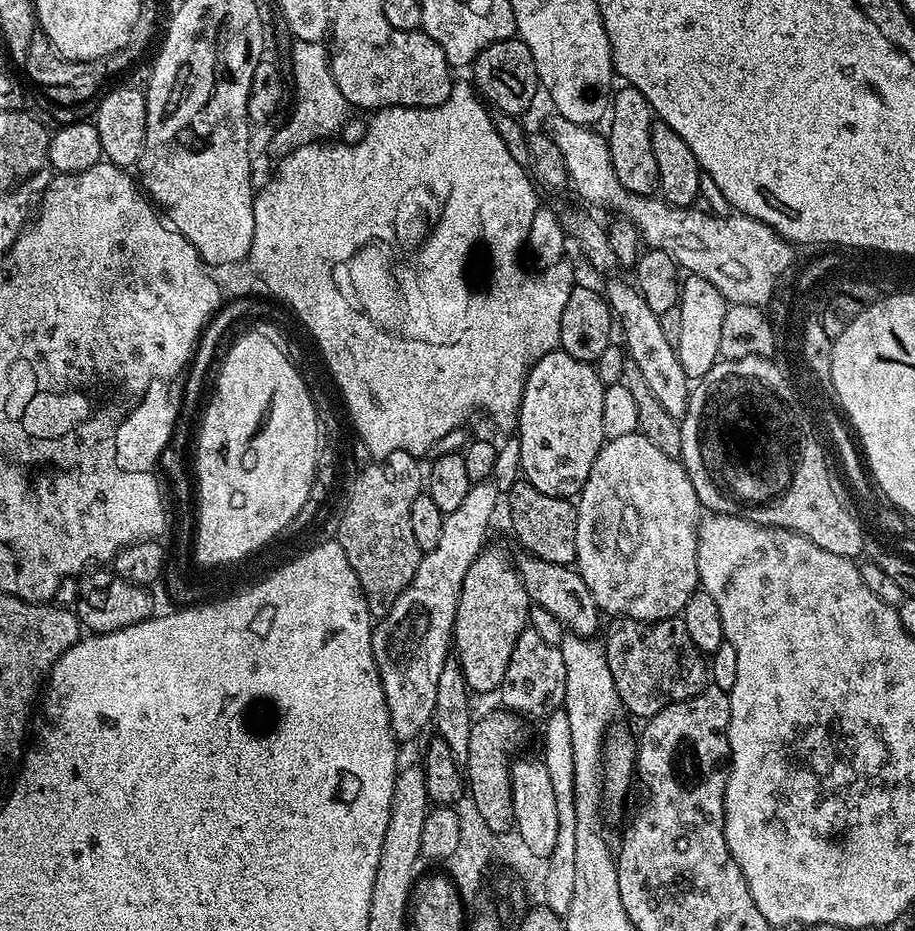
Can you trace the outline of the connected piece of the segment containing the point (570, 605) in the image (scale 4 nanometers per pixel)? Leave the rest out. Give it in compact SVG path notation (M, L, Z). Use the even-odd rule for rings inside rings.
M527 554L521 555L521 557L521 560L518 560L518 571L520 573L520 581L522 582L522 586L526 590L529 601L531 601L531 603L535 605L535 607L549 611L550 614L554 616L554 618L558 618L558 622L564 625L565 629L567 629L569 633L596 634L596 631L598 631L600 628L600 619L602 619L602 613L599 606L597 606L594 602L594 594L590 594L590 586L586 586L586 582L582 582L582 578L580 577L579 572L576 571L575 567L569 566L567 564L555 564L554 562L546 562L542 558L538 558L537 556L529 556Z

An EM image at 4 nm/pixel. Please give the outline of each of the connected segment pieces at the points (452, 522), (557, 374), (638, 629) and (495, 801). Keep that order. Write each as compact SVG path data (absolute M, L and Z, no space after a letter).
M492 480L474 484L458 510L445 515L438 546L421 555L410 586L402 590L387 614L375 621L372 653L378 666L380 685L386 694L390 726L397 741L412 740L433 723L438 678L443 664L450 657L462 582L466 570L470 570L489 543L488 527L492 524L496 503L501 503L501 500L502 495Z
M562 350L546 353L541 360L535 361L529 367L518 413L518 435L521 442L520 470L527 484L542 490L542 494L565 498L579 497L594 466L596 456L606 443L602 430L602 394L605 387L589 361L574 358Z
M616 618L608 628L608 637L603 637L604 657L610 666L610 674L614 674L614 686L618 690L618 698L623 711L632 716L647 718L658 714L666 706L674 702L682 702L686 698L694 698L703 688L710 684L710 664L705 653L699 652L690 642L690 634L686 634L683 619L671 620L629 620Z
M507 710L488 712L484 717L473 719L470 744L467 749L466 788L478 806L482 823L490 831L504 832L515 829L514 802L512 801L512 751L524 740L525 717Z

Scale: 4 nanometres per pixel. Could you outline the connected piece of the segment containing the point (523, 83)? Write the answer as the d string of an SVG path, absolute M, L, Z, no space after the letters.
M519 38L494 42L486 46L486 50L479 52L472 61L470 71L472 71L470 80L477 93L497 113L506 116L523 117L523 112L535 102L536 92L541 91L538 70L534 66L534 54L530 46L526 46L526 42Z

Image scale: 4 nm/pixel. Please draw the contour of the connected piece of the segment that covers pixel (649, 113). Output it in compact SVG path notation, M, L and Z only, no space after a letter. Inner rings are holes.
M620 86L615 89L610 100L610 121L612 125L606 131L608 149L610 150L610 162L614 162L614 174L618 174L618 182L626 186L628 192L635 196L655 197L660 190L660 179L658 178L658 162L654 158L654 150L650 147L650 130L654 123L654 113L650 102L638 89L631 86Z

